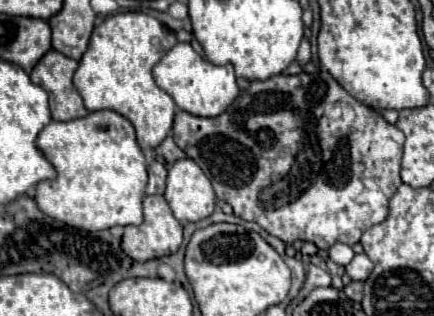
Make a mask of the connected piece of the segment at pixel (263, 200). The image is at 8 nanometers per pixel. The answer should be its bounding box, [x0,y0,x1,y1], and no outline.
[173,69,405,249]

